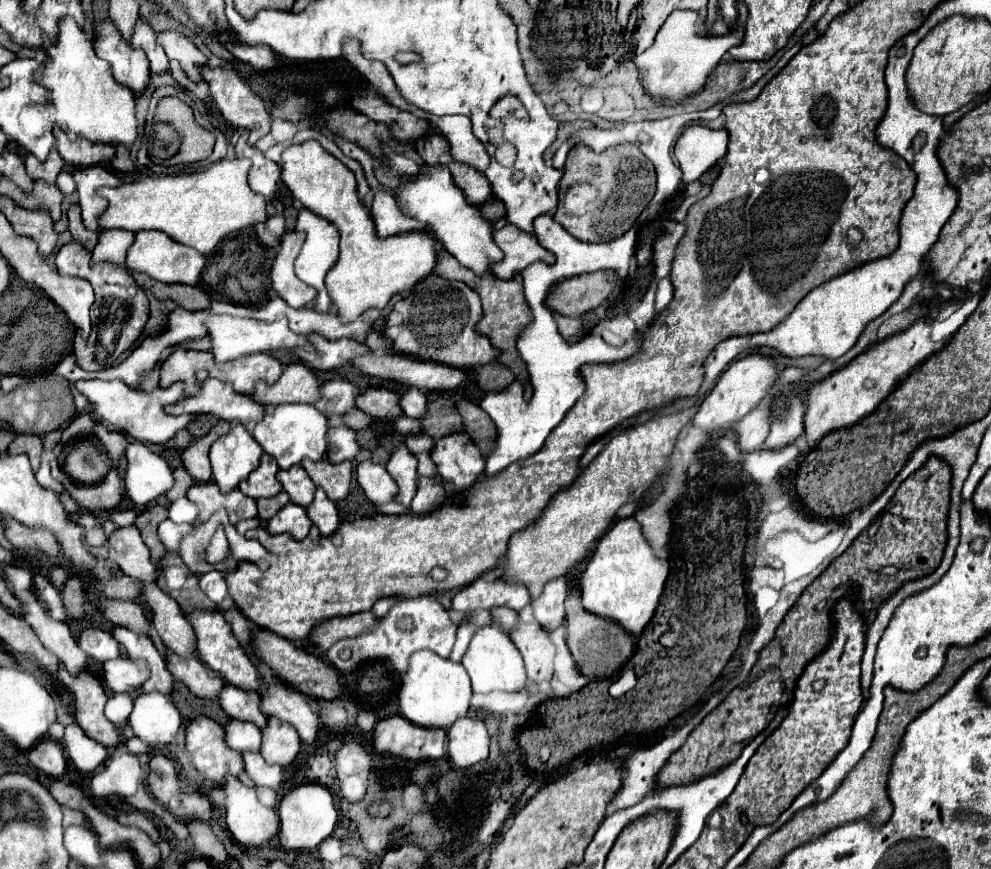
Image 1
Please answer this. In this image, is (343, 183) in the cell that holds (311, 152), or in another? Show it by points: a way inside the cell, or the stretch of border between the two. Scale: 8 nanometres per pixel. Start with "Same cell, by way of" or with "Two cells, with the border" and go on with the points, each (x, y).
Same cell, by way of (329, 167)

